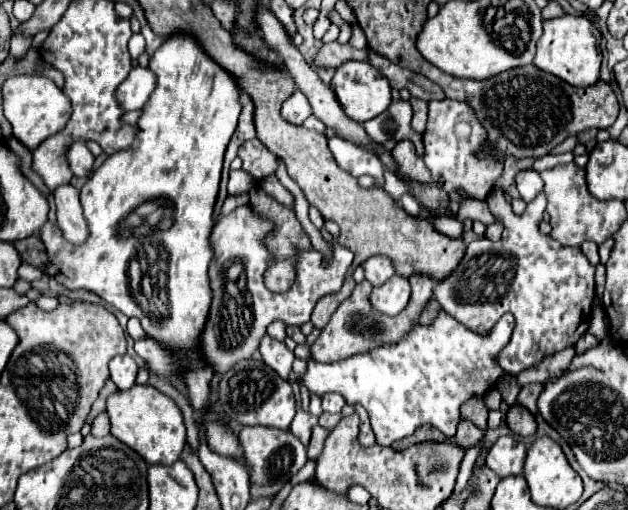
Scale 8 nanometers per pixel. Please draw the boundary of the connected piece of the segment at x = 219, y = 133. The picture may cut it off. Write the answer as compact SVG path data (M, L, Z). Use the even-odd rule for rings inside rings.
M176 34L170 36L152 56L150 68L158 76L158 86L150 94L144 114L138 120L140 132L136 136L136 142L132 148L124 152L116 152L108 156L108 160L92 174L92 178L86 180L86 184L80 190L80 202L84 210L84 218L88 224L88 238L80 246L72 246L62 238L62 232L56 224L48 222L38 232L38 238L42 240L46 254L50 258L50 264L46 272L56 278L56 282L68 290L90 290L98 294L102 300L106 300L110 306L120 310L122 314L136 316L142 322L144 332L154 338L156 342L162 342L162 346L176 358L176 364L180 370L180 380L186 386L186 398L194 410L202 414L204 428L206 428L206 444L212 452L244 460L244 450L238 442L238 432L228 424L226 418L216 414L210 408L210 382L214 378L214 370L210 362L202 358L202 326L206 326L206 314L210 314L210 302L212 302L212 288L208 278L208 264L212 260L212 246L210 246L210 234L214 226L214 204L218 198L218 186L220 186L220 174L222 174L222 162L226 146L236 130L236 122L240 116L240 102L238 94L240 88L236 80L222 70L214 60L210 60L204 50L198 46L198 42L192 36ZM142 236L154 236L162 242L164 250L168 252L168 316L152 320L146 312L140 312L136 300L132 298L130 284L128 284L128 264L136 256L136 238Z

